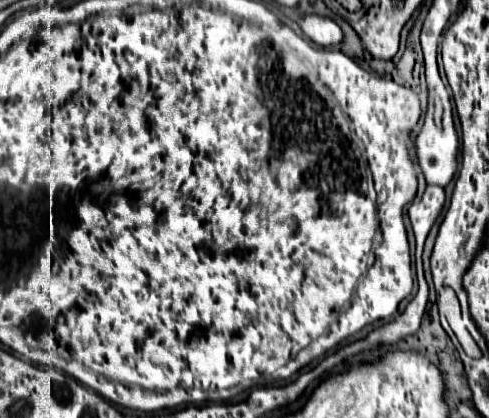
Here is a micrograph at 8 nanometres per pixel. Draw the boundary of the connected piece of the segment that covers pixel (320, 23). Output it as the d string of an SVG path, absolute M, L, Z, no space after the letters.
M302 16L300 18L300 28L302 32L318 46L330 48L330 46L338 46L344 40L344 34L340 30L340 26L324 16Z

